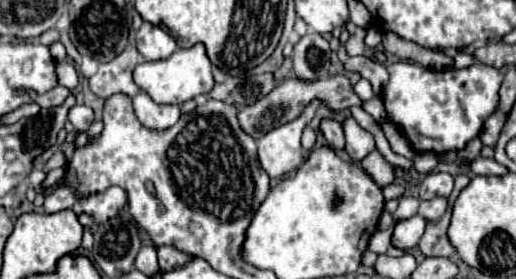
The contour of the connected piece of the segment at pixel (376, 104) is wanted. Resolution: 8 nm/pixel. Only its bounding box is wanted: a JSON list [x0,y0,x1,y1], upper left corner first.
[362,96,386,120]

